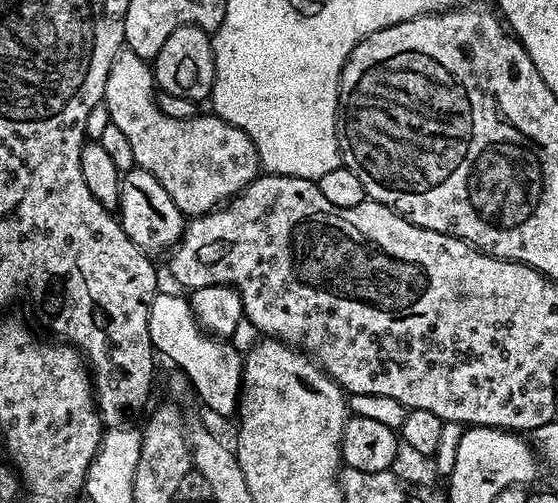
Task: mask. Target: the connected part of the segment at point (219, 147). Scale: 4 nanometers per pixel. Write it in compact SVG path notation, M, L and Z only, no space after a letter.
M128 50L121 51L115 58L111 70L107 74L104 103L109 111L109 122L119 126L131 142L131 151L135 153L137 167L147 170L147 174L155 174L159 178L159 186L171 194L171 202L179 206L186 218L202 216L215 208L220 208L233 199L257 179L262 171L261 159L251 142L251 138L241 128L228 124L222 116L216 114L198 114L184 120L183 118L167 118L163 110L159 110L155 96L155 77L150 61L139 58L139 54Z

